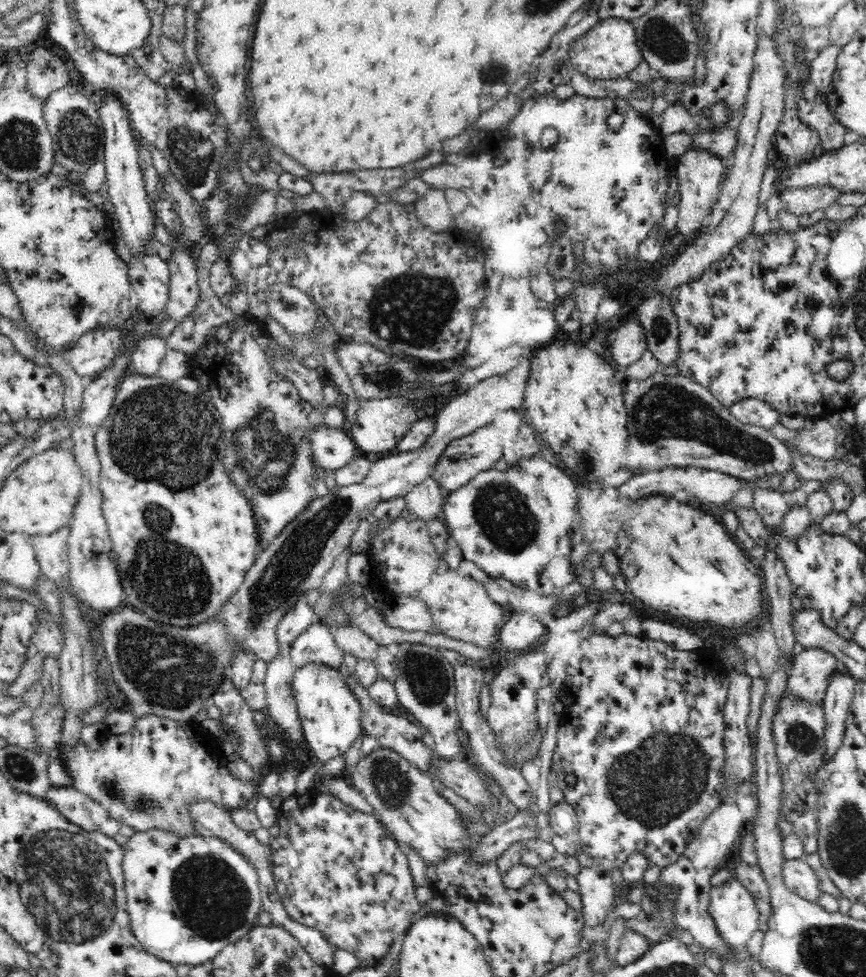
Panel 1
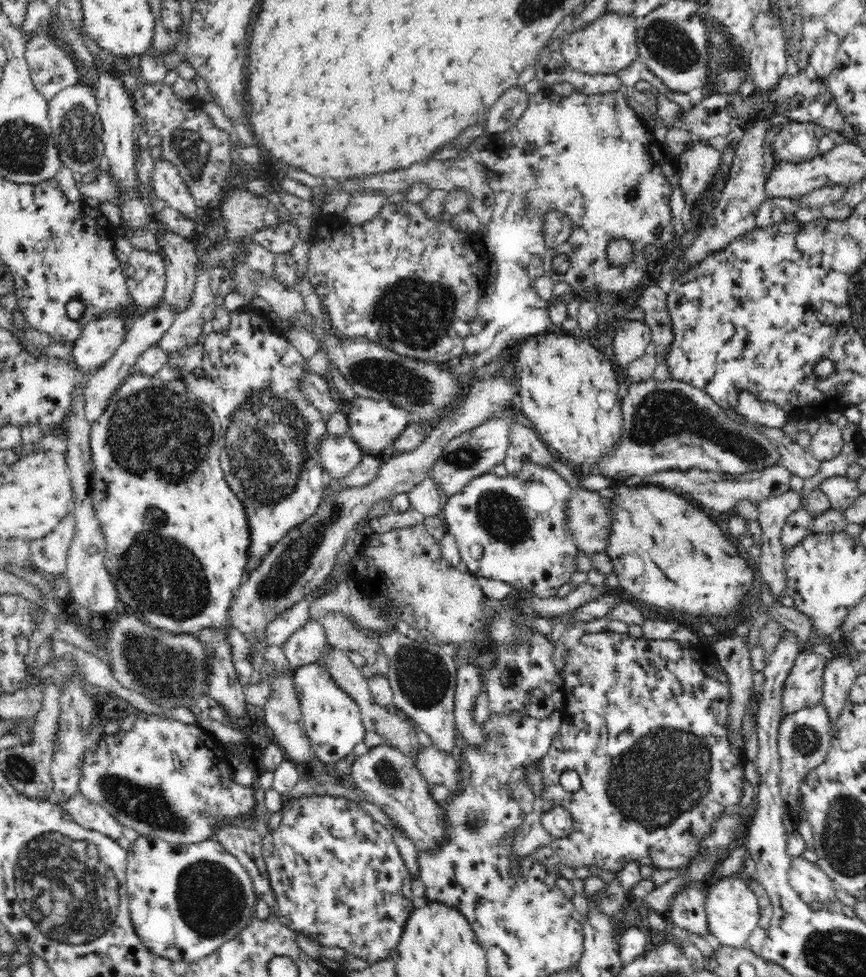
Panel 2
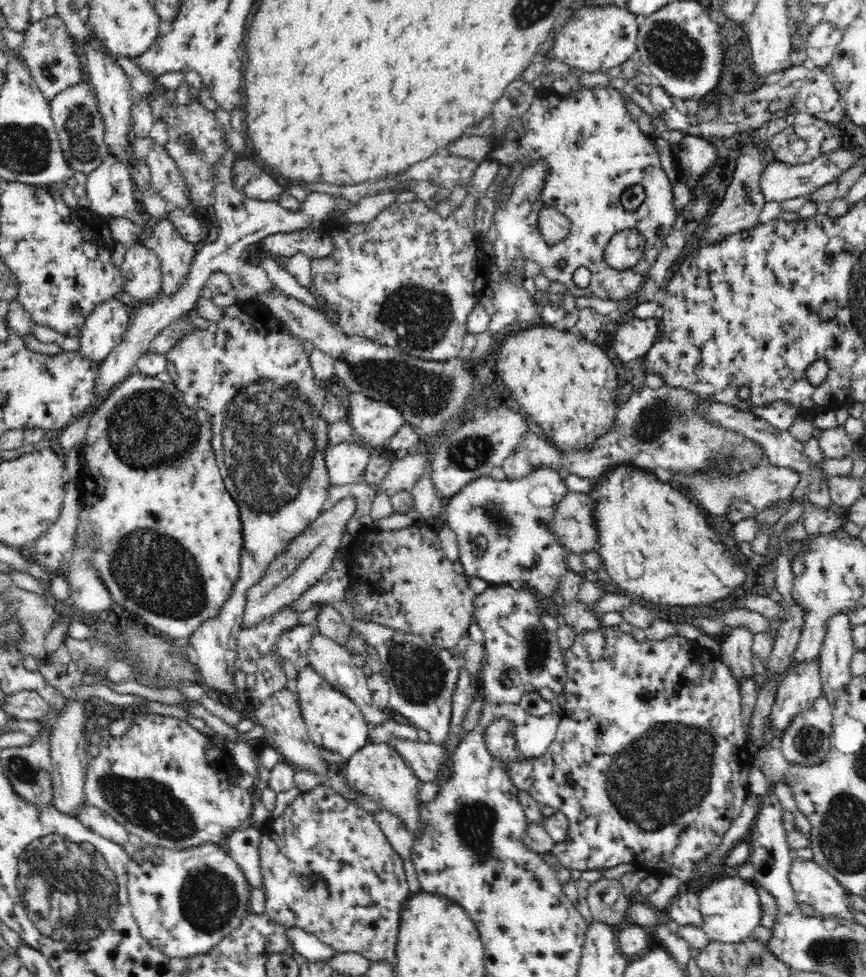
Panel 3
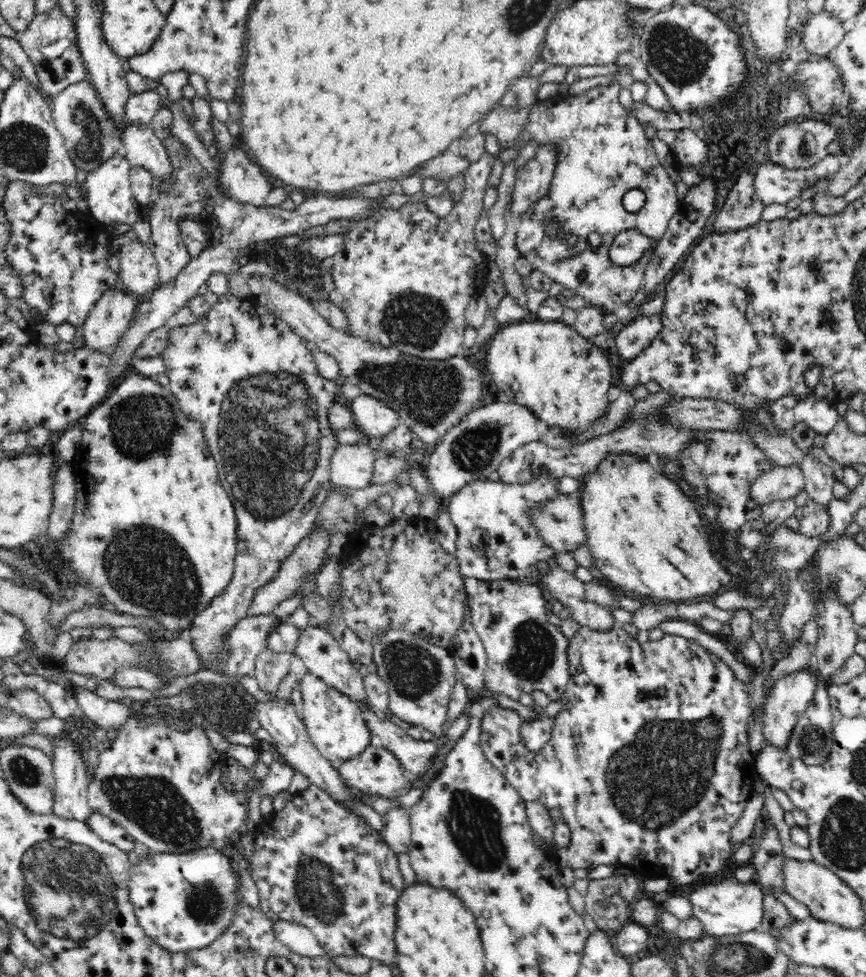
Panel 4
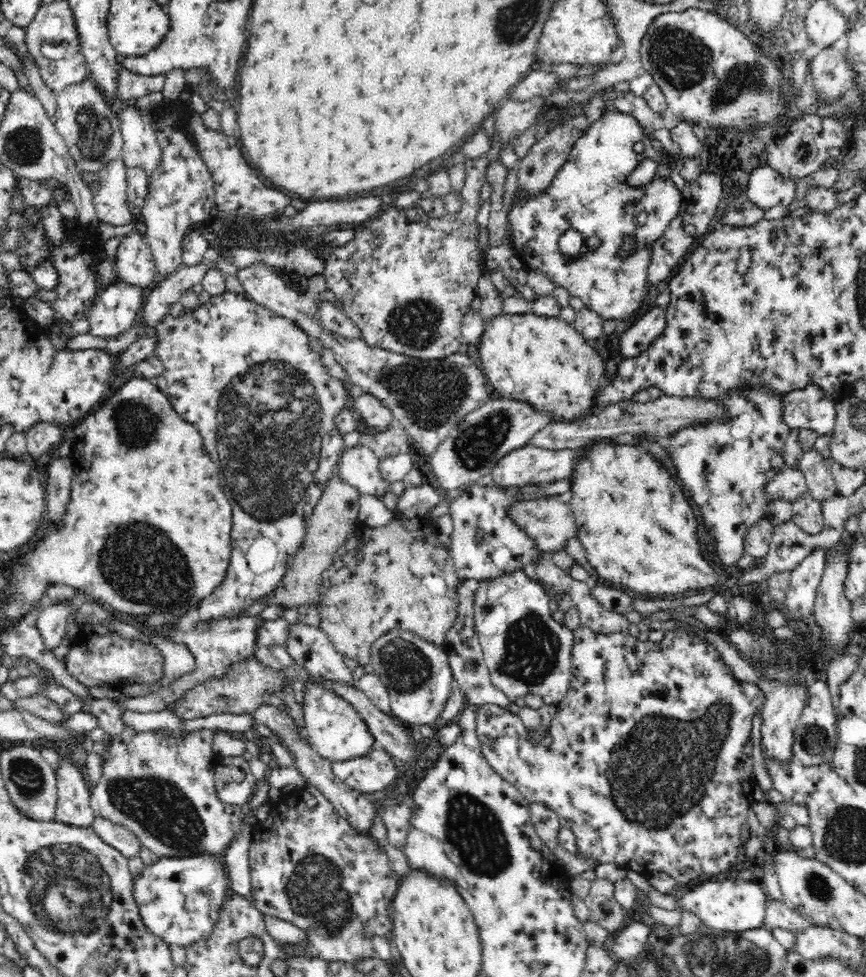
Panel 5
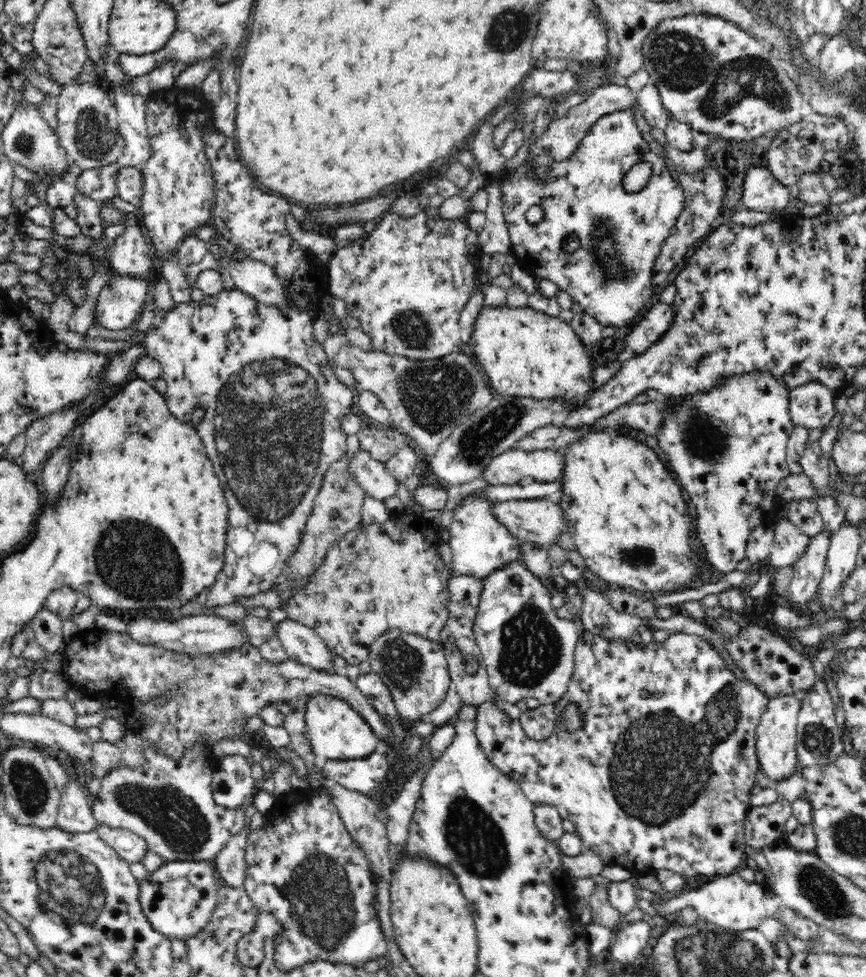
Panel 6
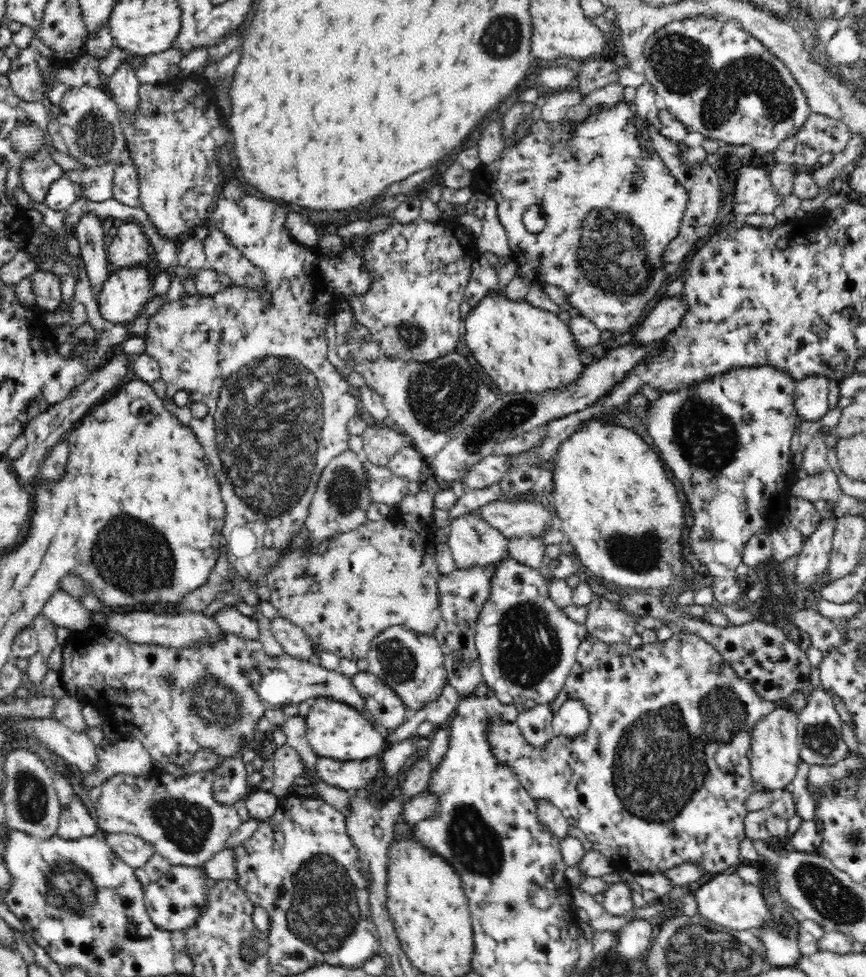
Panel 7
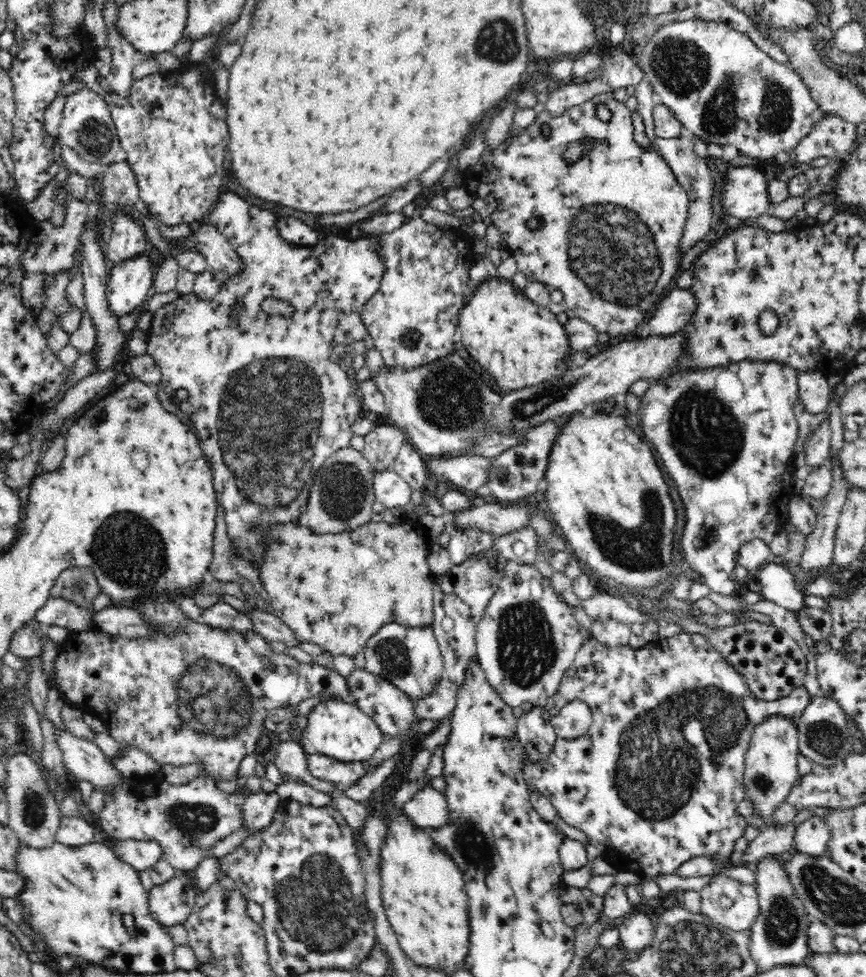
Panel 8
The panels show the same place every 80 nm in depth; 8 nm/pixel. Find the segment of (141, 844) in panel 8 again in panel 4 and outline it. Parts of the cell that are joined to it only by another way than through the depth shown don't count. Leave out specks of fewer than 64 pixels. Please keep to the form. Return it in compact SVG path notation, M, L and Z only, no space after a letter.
M92 810L85 823L104 841L114 843L114 845L126 850L126 852L134 850L135 840L133 836L130 836L130 833L125 828L122 828L110 817Z

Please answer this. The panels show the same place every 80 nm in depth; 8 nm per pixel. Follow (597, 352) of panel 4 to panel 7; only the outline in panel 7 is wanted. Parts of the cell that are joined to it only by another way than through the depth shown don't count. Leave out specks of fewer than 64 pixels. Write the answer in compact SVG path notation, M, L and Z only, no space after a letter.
M490 290L463 321L466 345L500 393L538 395L580 382L587 366L580 360L582 348L557 314L534 308L527 301L512 302L500 291Z

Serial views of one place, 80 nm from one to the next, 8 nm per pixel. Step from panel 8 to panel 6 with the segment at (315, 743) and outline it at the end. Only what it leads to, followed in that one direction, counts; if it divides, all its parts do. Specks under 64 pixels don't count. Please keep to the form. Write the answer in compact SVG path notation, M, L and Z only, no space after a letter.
M314 693L307 697L305 708L305 734L311 744L313 754L322 761L353 761L364 758L381 749L372 728L353 707L341 698Z

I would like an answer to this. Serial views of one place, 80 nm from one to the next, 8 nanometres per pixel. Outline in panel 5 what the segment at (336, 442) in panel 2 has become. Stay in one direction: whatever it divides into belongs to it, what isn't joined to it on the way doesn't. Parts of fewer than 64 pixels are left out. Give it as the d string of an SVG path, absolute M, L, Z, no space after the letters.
M358 444L354 448L346 448L335 464L337 479L357 488L365 495L383 496L388 492L390 484L384 482L379 475L379 458L370 447Z

